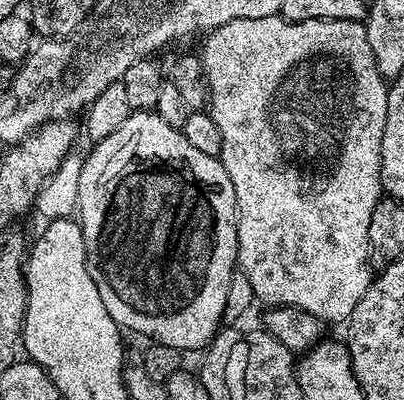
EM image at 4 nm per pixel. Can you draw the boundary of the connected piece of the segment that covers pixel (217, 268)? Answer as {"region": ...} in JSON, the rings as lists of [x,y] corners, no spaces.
{"region":[[[135,110],[124,120],[124,125],[112,136],[104,136],[104,140],[93,143],[82,159],[79,180],[79,196],[76,214],[80,219],[86,263],[88,272],[96,284],[96,292],[100,292],[100,300],[104,300],[104,308],[108,308],[108,316],[116,320],[123,331],[131,330],[134,334],[143,334],[170,350],[198,350],[209,347],[223,325],[222,313],[228,300],[228,284],[232,280],[238,261],[238,209],[236,208],[236,192],[232,188],[232,180],[222,166],[221,157],[213,158],[205,152],[199,152],[182,134],[181,129],[166,121],[160,120],[157,112],[152,110]]]}

